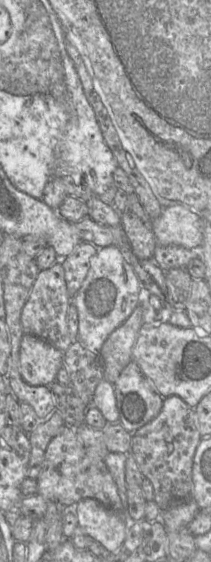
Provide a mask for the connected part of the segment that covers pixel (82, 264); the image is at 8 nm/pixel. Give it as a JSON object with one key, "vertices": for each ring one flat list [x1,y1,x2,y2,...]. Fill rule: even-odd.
{"vertices":[[81,241,68,257,59,259,64,268,70,304,73,303,75,295,87,276,91,259,97,251,98,249,92,244]]}

